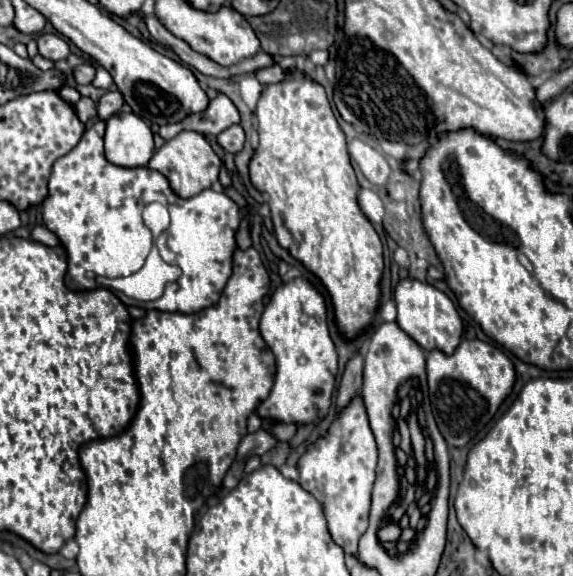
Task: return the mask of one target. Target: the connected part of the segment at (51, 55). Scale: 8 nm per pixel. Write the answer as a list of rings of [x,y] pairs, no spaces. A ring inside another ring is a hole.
[[[43,33],[37,37],[37,47],[39,47],[39,55],[45,59],[51,59],[53,63],[67,59],[71,53],[67,39],[59,35],[49,35],[49,33]]]

